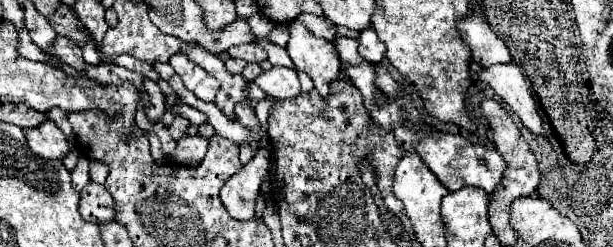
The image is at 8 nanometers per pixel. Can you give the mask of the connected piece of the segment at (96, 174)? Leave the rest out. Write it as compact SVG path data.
M90 161L90 179L94 183L104 185L104 181L106 181L106 165L102 165L98 161Z

